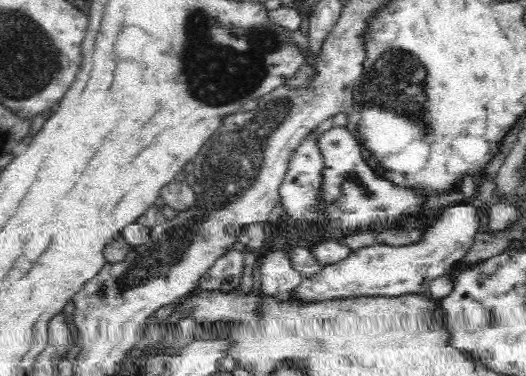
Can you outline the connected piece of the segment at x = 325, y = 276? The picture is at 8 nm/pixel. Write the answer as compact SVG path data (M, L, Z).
M471 201L454 203L436 213L435 219L424 231L420 243L404 247L374 244L348 254L346 259L324 269L312 279L304 278L295 287L292 296L312 301L345 297L400 297L408 294L428 294L432 280L446 275L452 265L460 262L470 251L480 229L478 208Z

